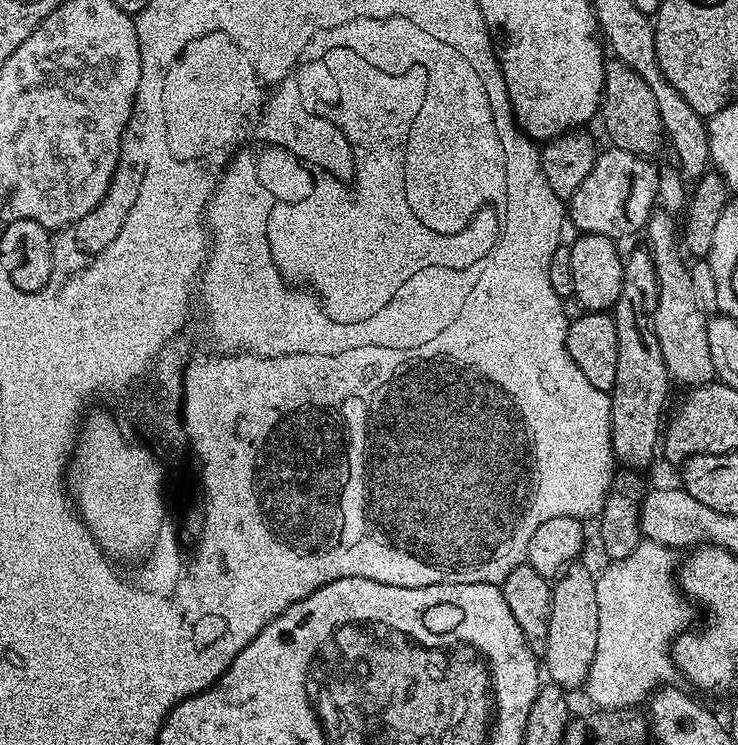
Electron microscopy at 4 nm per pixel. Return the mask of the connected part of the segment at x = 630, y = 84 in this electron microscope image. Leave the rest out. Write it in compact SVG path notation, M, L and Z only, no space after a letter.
M609 59L604 66L604 94L600 99L600 119L606 130L609 143L628 153L638 153L645 158L654 156L664 144L661 115L658 114L657 99L646 86L646 82L630 66L620 60Z

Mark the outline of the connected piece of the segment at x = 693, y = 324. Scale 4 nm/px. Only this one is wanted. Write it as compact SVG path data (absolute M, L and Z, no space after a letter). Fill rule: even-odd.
M653 211L648 217L646 225L648 241L646 241L646 247L654 258L654 270L658 278L658 306L654 310L652 321L654 322L654 334L658 334L658 346L662 346L662 362L666 362L668 375L675 383L677 380L678 383L684 384L683 386L711 384L713 383L716 371L714 370L714 362L710 358L710 345L706 339L708 316L694 302L694 287L691 282L689 265L686 262L684 264L685 257L678 247L677 223L675 226L670 213L660 211Z

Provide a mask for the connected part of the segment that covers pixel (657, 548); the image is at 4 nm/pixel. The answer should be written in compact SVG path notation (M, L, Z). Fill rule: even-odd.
M641 539L640 545L626 558L611 561L604 573L596 576L598 594L598 650L590 666L586 693L600 710L631 708L647 701L661 686L677 679L678 671L672 662L672 642L689 627L693 605L682 595L677 580L678 556L666 544Z

